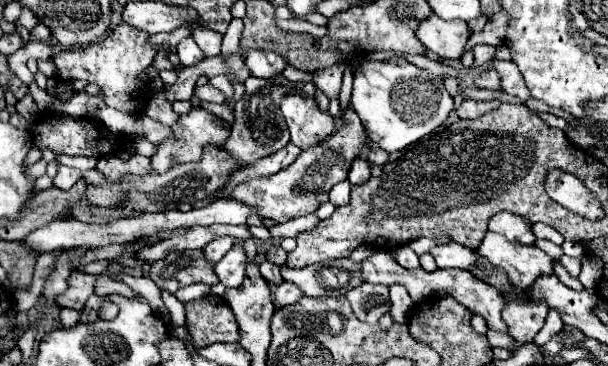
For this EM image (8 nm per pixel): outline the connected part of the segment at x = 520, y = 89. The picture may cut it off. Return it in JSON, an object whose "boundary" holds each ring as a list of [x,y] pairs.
{"boundary":[[[495,60],[493,66],[497,68],[497,72],[501,72],[501,86],[503,86],[503,92],[509,92],[513,96],[519,96],[523,102],[531,100],[531,94],[529,94],[529,88],[517,68],[517,64],[513,64],[511,60],[509,62],[503,62],[503,60]]]}

